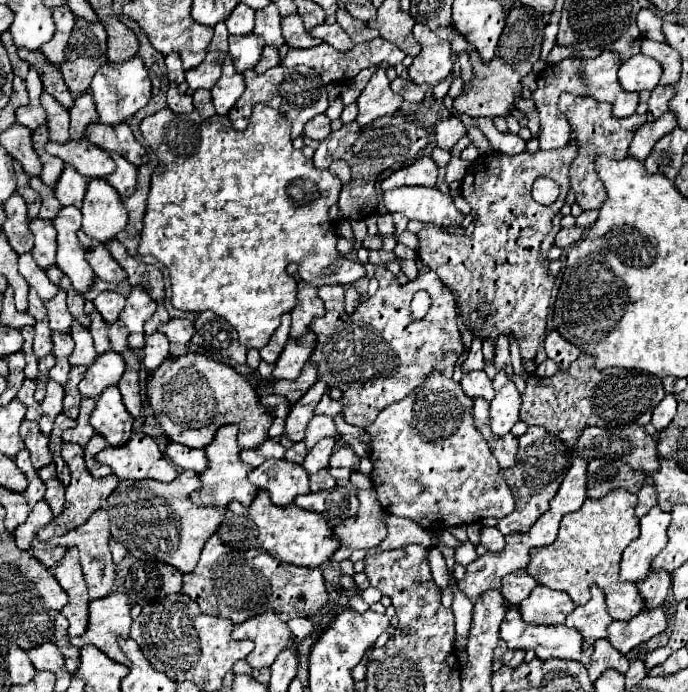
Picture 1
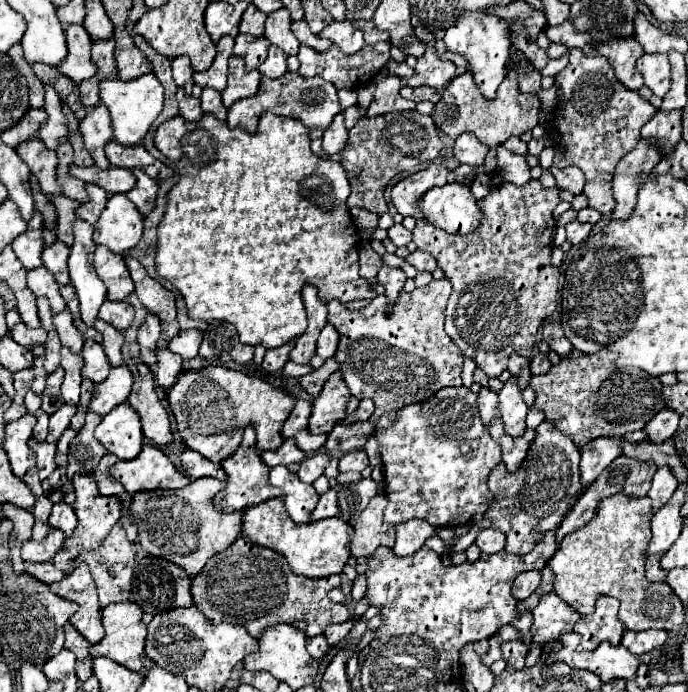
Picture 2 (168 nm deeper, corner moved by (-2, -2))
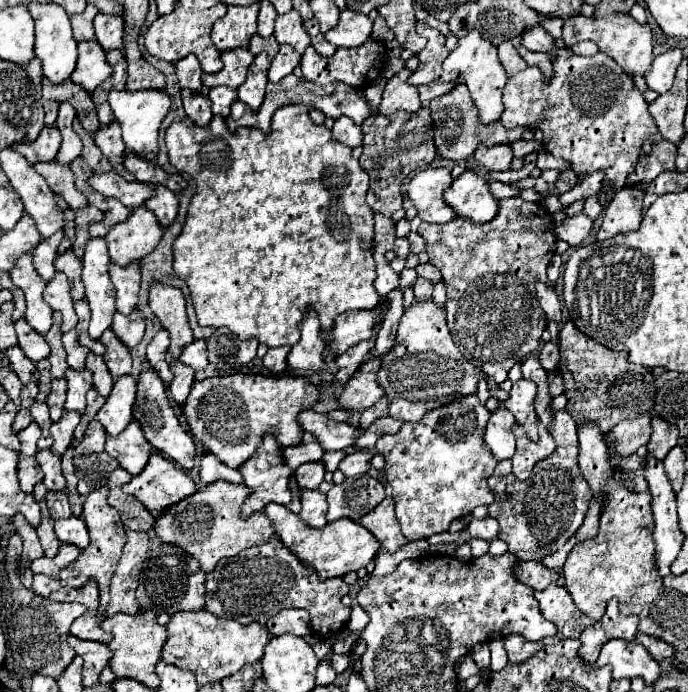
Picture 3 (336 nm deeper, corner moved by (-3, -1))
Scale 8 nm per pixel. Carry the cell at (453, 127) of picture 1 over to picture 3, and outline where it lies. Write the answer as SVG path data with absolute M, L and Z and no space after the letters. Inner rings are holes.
M498 145L492 149L478 149L474 159L480 161L488 171L510 171L510 163L514 159L510 145Z

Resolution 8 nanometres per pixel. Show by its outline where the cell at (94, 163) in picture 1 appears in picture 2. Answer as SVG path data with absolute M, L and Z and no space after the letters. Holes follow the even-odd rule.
M71 164L69 174L87 184L101 186L107 194L125 194L127 190L131 190L135 186L135 178L133 178L131 170L111 166L111 164L109 164L109 168L99 168L99 166L85 168L85 166Z

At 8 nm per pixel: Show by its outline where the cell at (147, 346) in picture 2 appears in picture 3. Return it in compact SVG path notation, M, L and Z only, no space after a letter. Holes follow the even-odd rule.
M162 329L160 333L156 333L156 337L152 339L152 343L148 345L148 363L152 365L152 369L156 369L158 377L164 381L164 385L170 385L170 381L174 379L170 365L166 363L166 351L170 345L170 335L166 329Z

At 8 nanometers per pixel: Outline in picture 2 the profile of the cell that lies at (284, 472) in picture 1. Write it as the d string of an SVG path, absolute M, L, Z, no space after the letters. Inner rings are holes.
M287 466L271 468L269 482L283 490L285 508L295 522L311 522L309 514L319 500L319 494L311 484L301 482L299 476L293 474Z

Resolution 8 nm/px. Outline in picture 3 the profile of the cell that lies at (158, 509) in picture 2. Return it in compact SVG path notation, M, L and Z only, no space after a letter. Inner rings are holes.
M224 481L210 483L192 497L180 501L180 505L172 505L164 517L156 519L154 529L158 539L164 543L174 543L186 553L192 553L192 557L196 557L200 567L208 573L218 565L220 559L234 557L240 551L268 543L274 537L274 525L264 513L254 513L250 519L240 517L240 507L250 493L252 491L246 485L232 485Z

